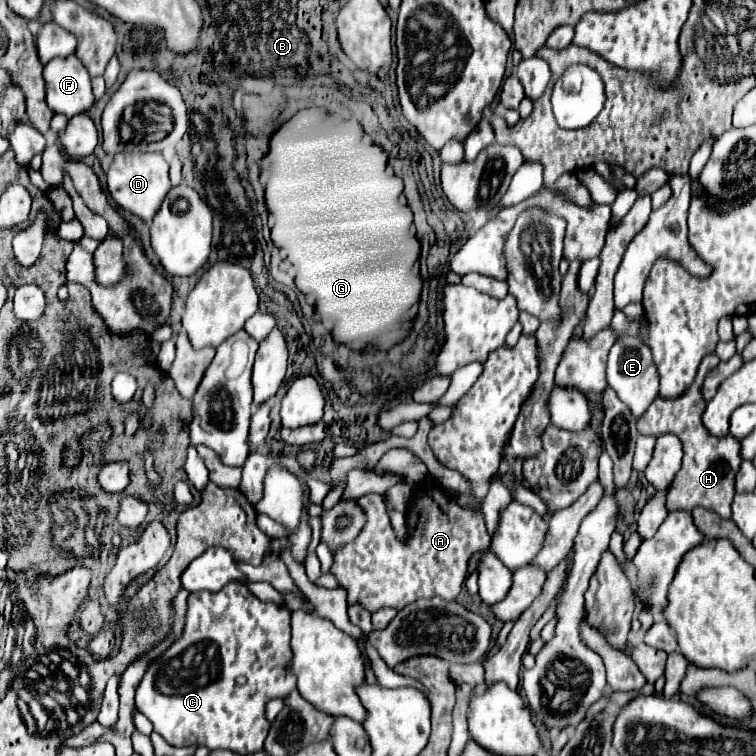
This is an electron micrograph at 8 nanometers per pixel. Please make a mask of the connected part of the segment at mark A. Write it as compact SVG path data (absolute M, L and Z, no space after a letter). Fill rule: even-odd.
M423 488L415 492L421 494L417 506L407 510L407 544L395 538L385 514L383 498L379 494L365 494L357 502L361 502L361 508L367 514L367 524L355 542L335 554L331 572L337 576L339 586L349 592L347 600L363 604L369 612L379 610L381 606L401 610L409 602L433 596L455 600L467 578L469 558L491 542L479 512L475 514L461 508L453 498L437 488Z

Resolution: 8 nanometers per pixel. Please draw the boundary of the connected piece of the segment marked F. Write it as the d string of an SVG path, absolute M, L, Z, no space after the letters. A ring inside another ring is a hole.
M77 56L53 58L43 66L47 104L67 118L87 112L93 104L91 80Z

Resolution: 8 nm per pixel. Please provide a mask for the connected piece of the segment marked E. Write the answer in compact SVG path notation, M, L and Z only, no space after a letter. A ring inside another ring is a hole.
M623 336L619 342L615 342L607 360L607 384L629 406L635 418L641 416L647 410L649 402L653 402L653 398L659 394L659 372L653 362L651 348L633 336Z

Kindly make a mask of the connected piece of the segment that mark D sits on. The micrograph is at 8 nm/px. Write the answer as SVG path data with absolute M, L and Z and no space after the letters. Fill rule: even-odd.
M131 152L117 154L107 168L107 190L111 198L131 214L137 214L141 220L151 222L157 206L161 206L165 194L169 192L169 166L159 152Z

